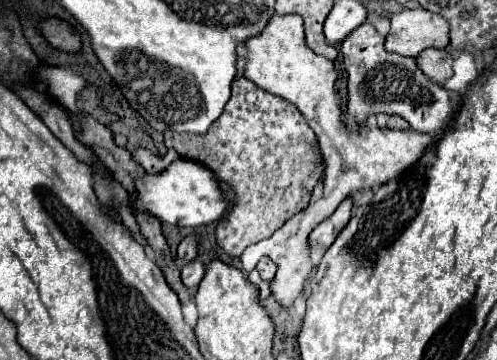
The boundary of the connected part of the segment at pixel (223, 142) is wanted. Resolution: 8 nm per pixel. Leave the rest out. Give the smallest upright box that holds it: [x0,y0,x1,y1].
[166,77,322,257]

